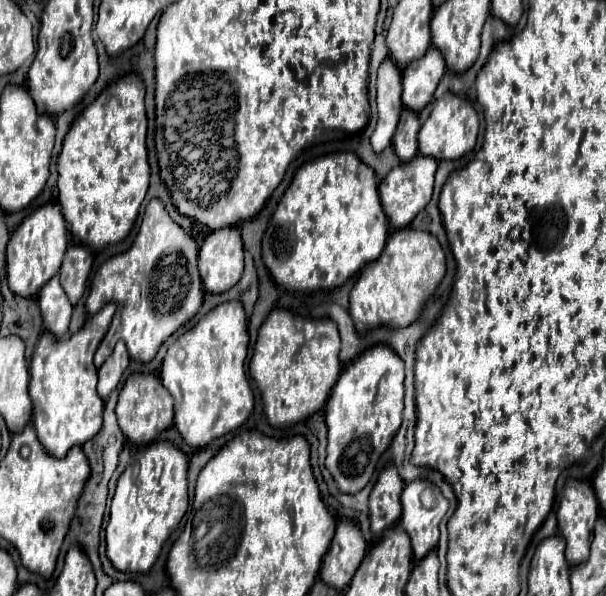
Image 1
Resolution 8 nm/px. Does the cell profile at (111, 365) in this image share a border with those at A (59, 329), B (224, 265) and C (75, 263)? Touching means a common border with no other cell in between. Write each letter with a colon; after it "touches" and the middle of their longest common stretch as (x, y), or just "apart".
A: apart
B: apart
C: apart

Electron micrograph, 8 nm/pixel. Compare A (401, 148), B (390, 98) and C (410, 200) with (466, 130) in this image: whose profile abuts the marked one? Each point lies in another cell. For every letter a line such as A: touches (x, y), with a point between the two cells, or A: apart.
A: touches (418, 139)
B: apart
C: touches (429, 156)

